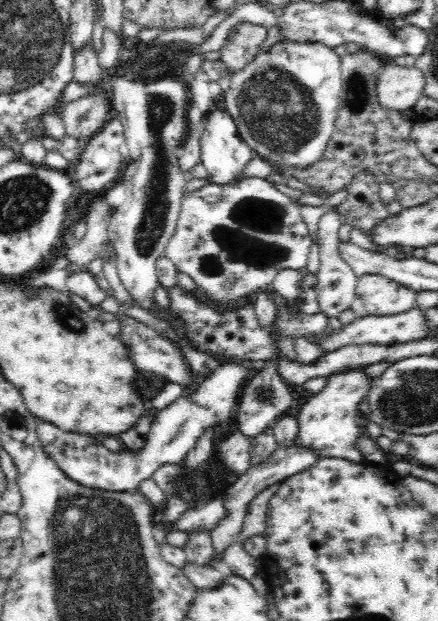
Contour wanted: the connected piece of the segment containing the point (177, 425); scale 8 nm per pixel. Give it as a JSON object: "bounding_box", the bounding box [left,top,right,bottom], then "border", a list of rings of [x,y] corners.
{"bounding_box":[36,361,254,492],"border":[[[220,361],[219,367],[204,378],[195,391],[183,393],[156,414],[146,444],[139,451],[124,448],[122,452],[114,453],[102,445],[98,436],[66,432],[41,419],[36,419],[38,440],[48,456],[58,463],[64,475],[77,484],[98,490],[135,492],[143,481],[151,479],[162,464],[181,464],[206,428],[214,427],[232,416],[232,410],[238,406],[242,386],[254,372],[248,361]]]}

